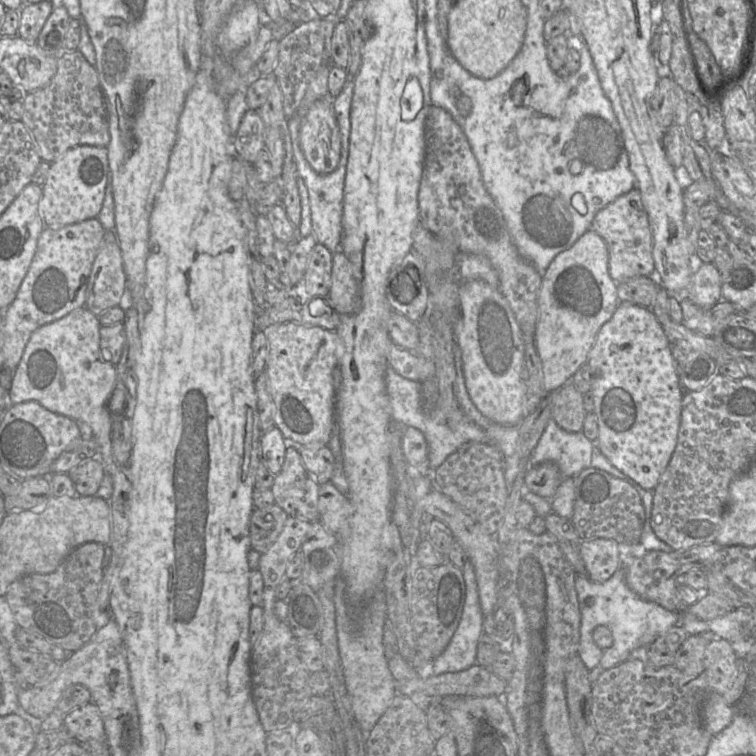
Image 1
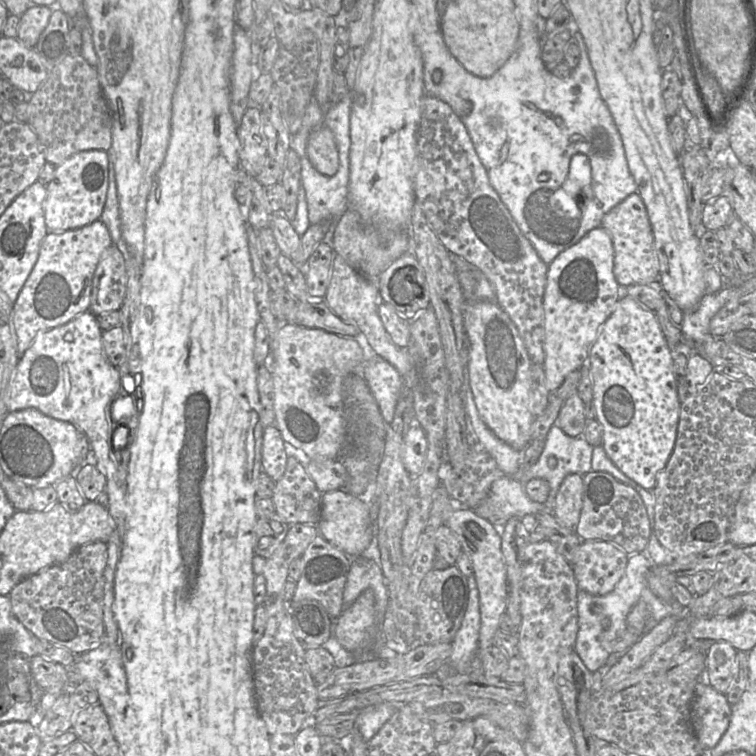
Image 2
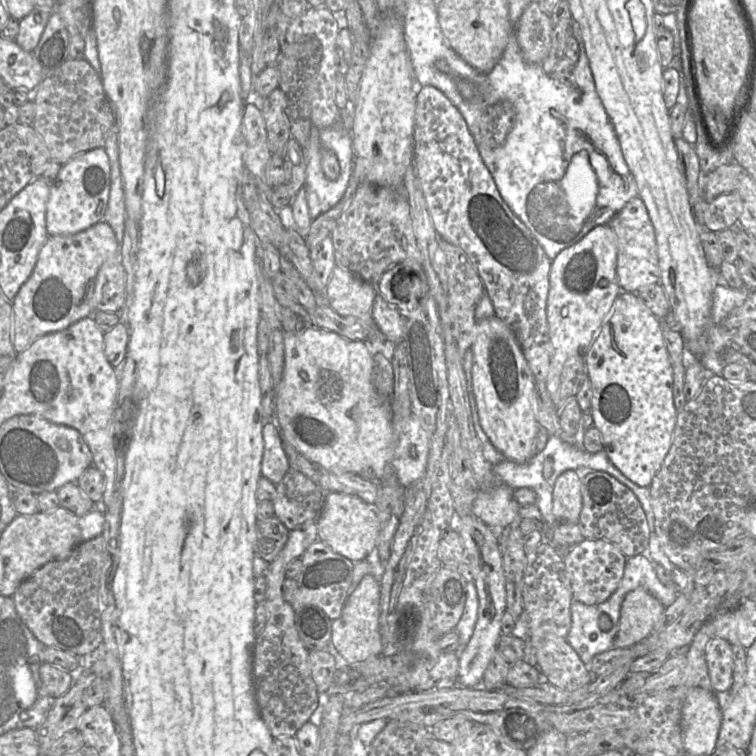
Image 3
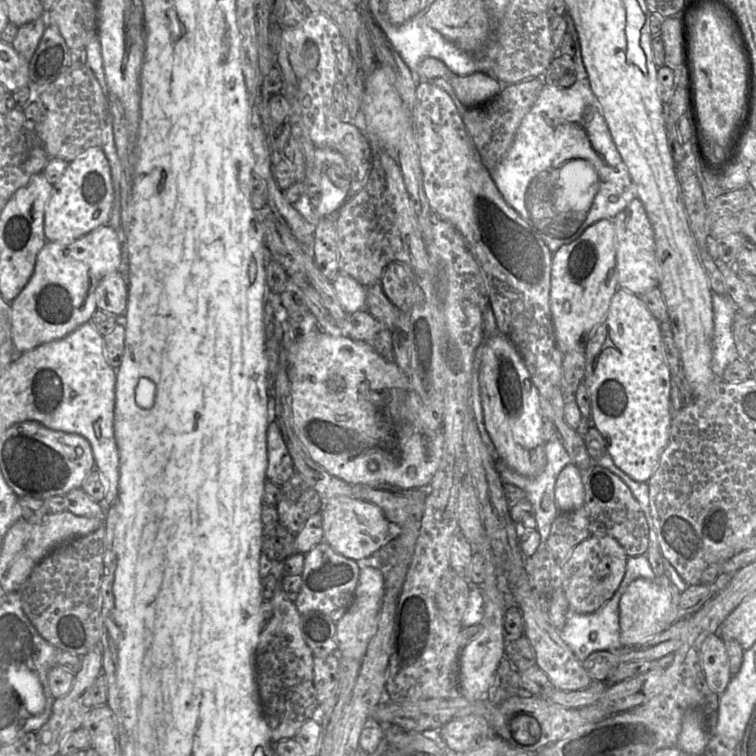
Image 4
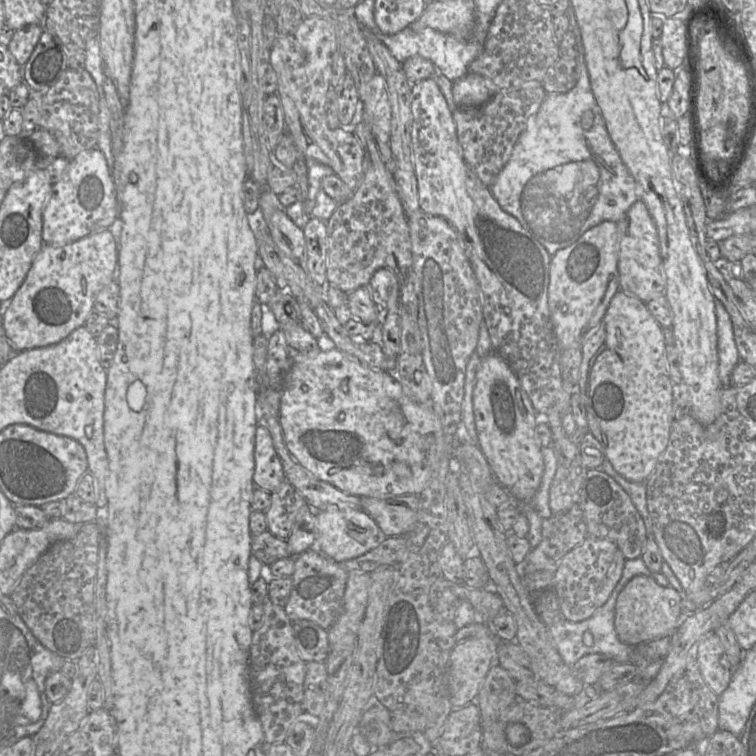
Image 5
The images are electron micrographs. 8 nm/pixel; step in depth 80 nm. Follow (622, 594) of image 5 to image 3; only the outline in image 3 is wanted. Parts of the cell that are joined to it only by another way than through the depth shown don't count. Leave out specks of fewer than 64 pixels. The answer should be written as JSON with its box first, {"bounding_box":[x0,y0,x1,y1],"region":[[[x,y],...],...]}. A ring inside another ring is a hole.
{"bounding_box":[613,588,665,648],"region":[[[644,588],[629,592],[621,605],[619,630],[613,648],[629,648],[653,631],[665,608]]]}

